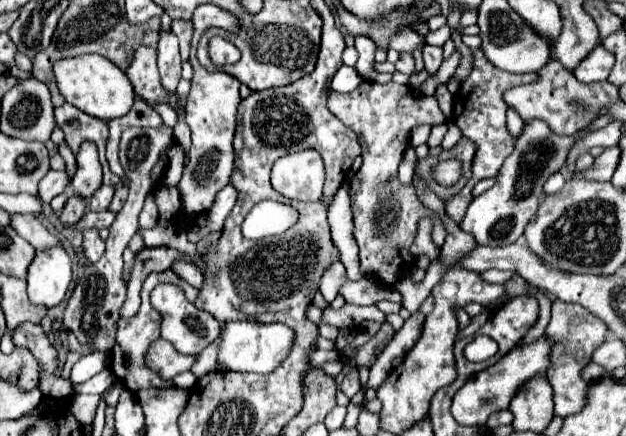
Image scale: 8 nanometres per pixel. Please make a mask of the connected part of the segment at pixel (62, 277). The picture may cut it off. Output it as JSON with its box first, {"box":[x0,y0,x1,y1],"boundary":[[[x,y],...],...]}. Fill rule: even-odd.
{"box":[26,245,72,307],"boundary":[[[60,245],[38,249],[26,275],[28,297],[36,305],[54,307],[64,299],[70,279],[72,261]]]}

